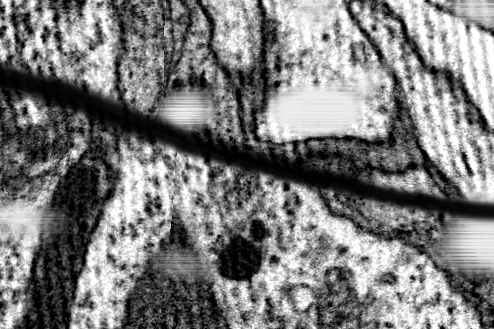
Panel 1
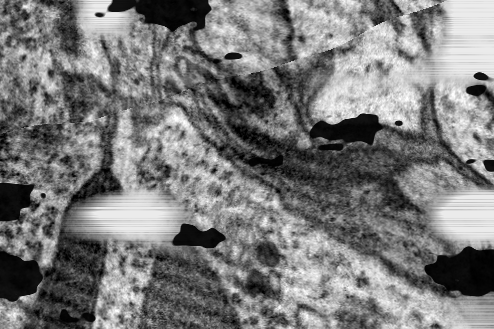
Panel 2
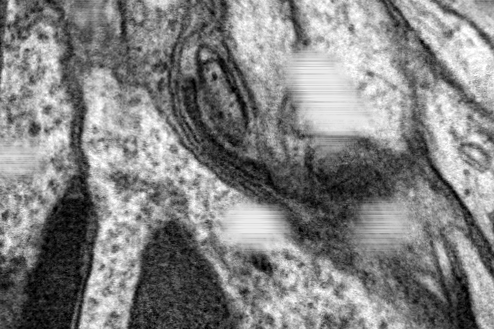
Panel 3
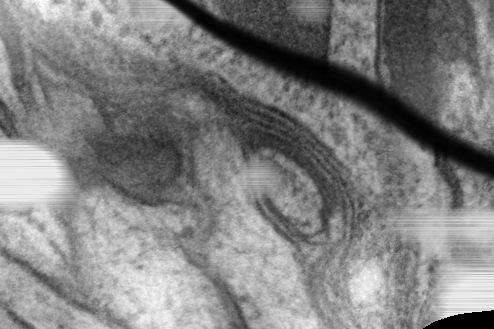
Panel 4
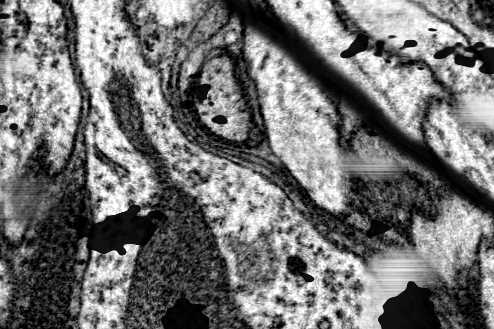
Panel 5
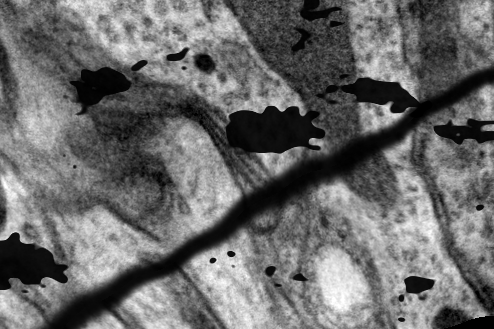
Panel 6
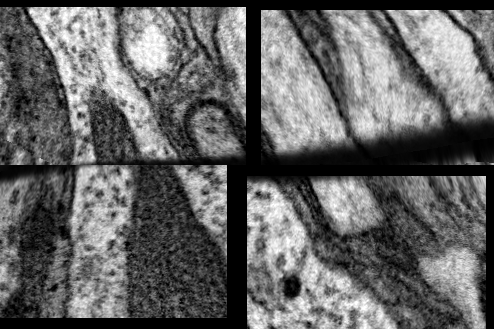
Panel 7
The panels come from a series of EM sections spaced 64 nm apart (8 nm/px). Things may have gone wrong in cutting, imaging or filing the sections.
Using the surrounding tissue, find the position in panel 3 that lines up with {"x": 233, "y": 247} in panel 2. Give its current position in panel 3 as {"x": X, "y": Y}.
{"x": 227, "y": 248}

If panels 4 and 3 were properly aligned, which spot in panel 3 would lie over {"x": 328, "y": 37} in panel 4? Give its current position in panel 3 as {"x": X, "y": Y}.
{"x": 138, "y": 284}

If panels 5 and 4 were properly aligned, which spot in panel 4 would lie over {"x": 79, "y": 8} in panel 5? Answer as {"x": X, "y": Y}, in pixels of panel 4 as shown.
{"x": 450, "y": 241}

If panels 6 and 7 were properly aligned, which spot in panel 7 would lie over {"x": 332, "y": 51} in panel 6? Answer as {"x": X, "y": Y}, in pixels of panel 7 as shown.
{"x": 146, "y": 252}

